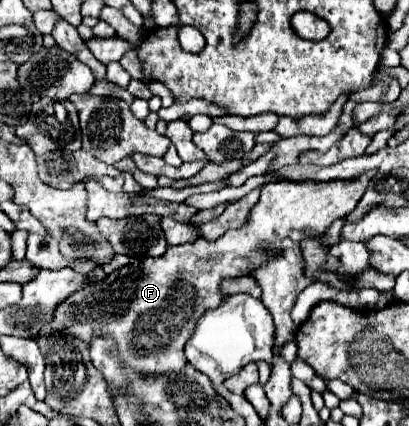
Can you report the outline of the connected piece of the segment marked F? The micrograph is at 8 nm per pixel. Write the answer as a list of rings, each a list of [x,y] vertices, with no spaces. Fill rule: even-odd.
[[[370,170],[352,180],[266,184],[244,228],[226,230],[214,242],[198,238],[192,244],[168,246],[166,254],[160,258],[136,260],[110,274],[104,282],[80,288],[58,304],[54,320],[46,324],[40,334],[58,330],[78,336],[86,344],[90,344],[92,334],[108,334],[118,342],[118,352],[126,368],[140,374],[176,372],[186,366],[184,344],[192,336],[198,318],[224,300],[220,294],[220,280],[246,276],[252,268],[264,264],[266,258],[258,248],[262,242],[276,244],[286,236],[294,242],[318,240],[334,220],[354,210],[377,172]],[[304,228],[310,228],[314,236],[304,234]]]

